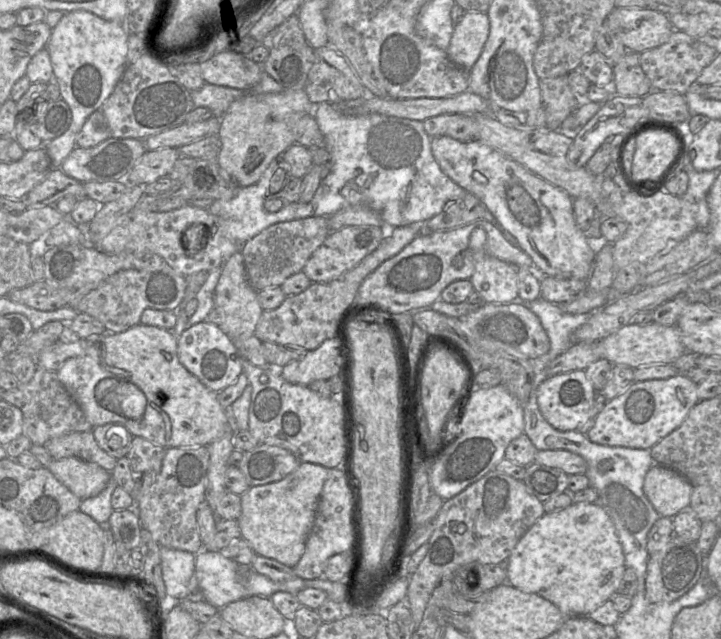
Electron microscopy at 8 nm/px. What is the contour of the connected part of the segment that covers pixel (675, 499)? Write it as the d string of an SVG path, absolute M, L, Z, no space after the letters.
M653 464L646 473L643 490L660 516L674 517L690 508L693 486L678 472Z

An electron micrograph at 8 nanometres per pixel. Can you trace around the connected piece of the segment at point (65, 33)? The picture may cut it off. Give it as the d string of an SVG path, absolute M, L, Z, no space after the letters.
M86 10L67 12L52 28L48 49L55 82L59 85L62 99L68 104L72 121L60 136L44 143L53 168L62 162L77 146L77 136L87 118L113 92L127 68L128 31L120 22L109 21Z

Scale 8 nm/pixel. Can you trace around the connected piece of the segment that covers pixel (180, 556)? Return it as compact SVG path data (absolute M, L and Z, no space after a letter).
M160 547L160 558L167 595L180 602L193 592L197 592L196 554L184 550Z

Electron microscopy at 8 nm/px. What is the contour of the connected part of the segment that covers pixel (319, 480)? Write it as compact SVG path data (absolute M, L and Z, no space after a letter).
M301 462L298 468L282 480L251 486L241 495L241 515L237 519L241 536L247 540L256 555L275 559L294 568L304 554L306 541L314 525L316 510L328 469L313 463Z

